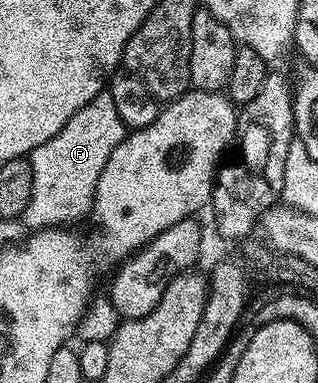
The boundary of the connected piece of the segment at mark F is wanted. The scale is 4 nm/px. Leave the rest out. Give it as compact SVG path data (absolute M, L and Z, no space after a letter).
M104 90L80 113L72 113L68 117L68 125L56 133L56 137L48 137L44 145L36 145L29 153L32 165L32 197L28 201L28 209L20 216L22 223L31 232L44 231L48 227L69 228L78 225L82 218L91 214L94 205L96 185L100 181L100 173L104 173L104 165L108 165L108 157L112 157L112 149L120 145L128 134L128 128L116 109L116 101L112 101L109 90Z

